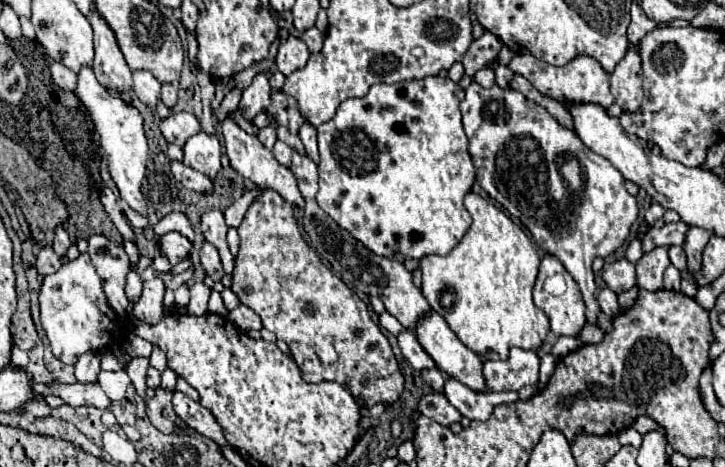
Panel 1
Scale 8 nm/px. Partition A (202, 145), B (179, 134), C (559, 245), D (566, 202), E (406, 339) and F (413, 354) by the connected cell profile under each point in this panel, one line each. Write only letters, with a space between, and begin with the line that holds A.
A
B
C D
E F

